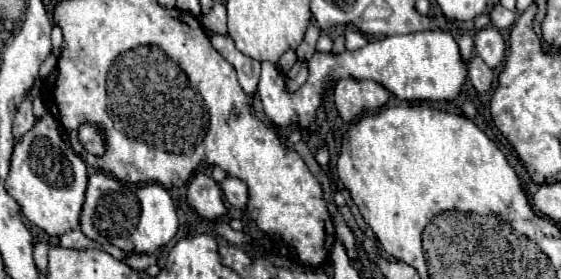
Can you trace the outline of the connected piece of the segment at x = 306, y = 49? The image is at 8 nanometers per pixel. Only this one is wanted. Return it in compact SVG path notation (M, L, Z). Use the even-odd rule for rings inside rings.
M309 24L303 42L301 42L301 44L297 46L297 50L295 50L295 54L297 54L297 58L299 58L301 62L307 62L307 60L315 54L315 44L317 44L317 38L319 38L319 36L321 36L321 30L319 30L315 24Z

